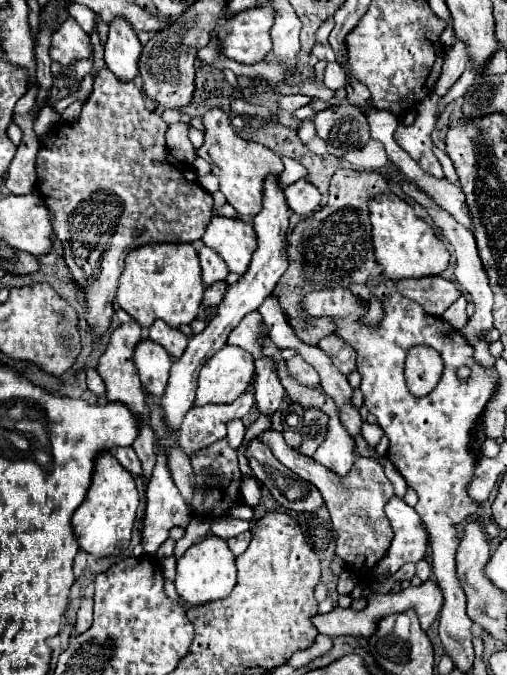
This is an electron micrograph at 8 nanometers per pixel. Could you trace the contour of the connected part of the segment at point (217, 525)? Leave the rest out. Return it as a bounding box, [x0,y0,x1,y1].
[210,517,250,539]

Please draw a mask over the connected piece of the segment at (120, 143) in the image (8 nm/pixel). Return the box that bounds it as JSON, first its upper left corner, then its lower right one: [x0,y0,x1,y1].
[36,67,212,337]

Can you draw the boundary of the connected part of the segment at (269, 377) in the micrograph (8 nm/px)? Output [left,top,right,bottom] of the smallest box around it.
[254,357,284,417]

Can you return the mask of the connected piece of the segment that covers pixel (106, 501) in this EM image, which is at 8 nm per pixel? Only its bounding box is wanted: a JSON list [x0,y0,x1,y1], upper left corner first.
[72,453,140,557]

